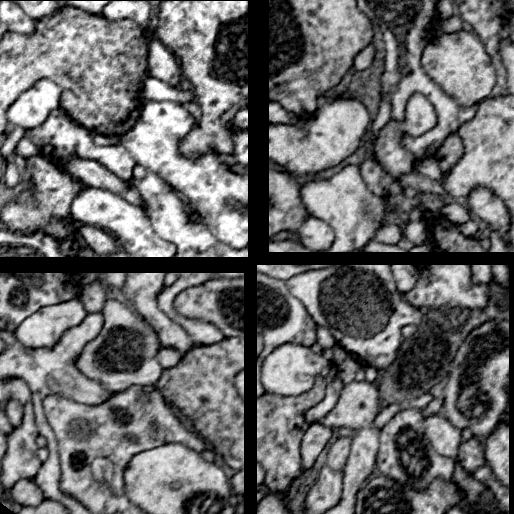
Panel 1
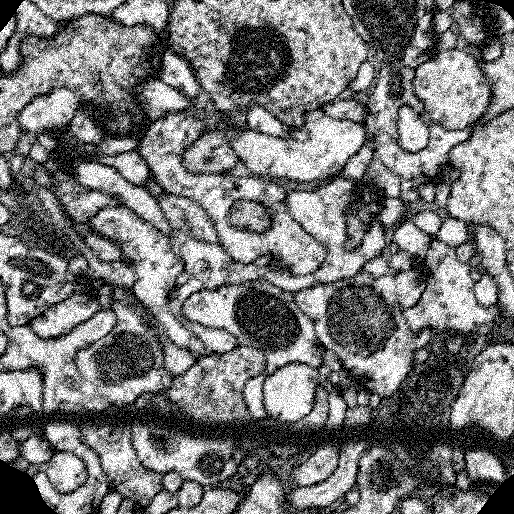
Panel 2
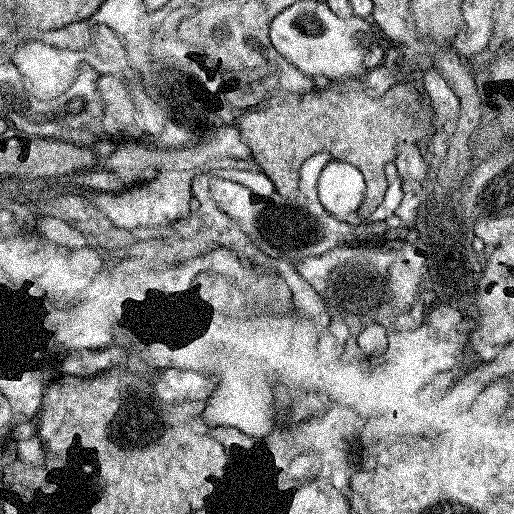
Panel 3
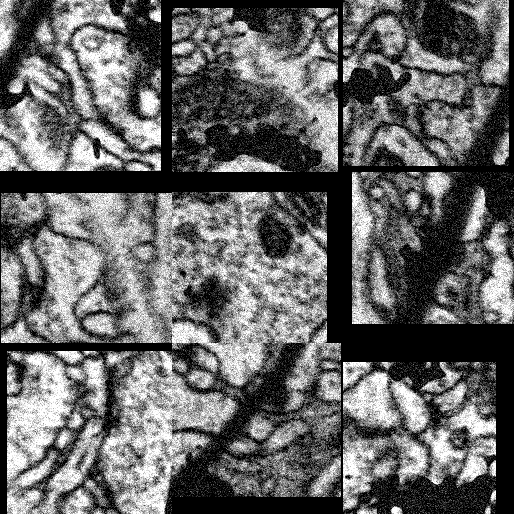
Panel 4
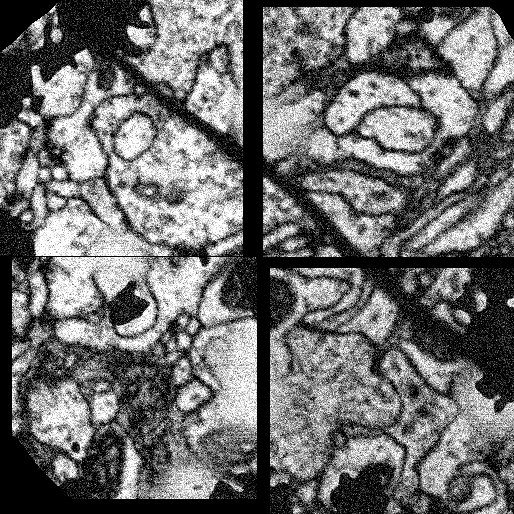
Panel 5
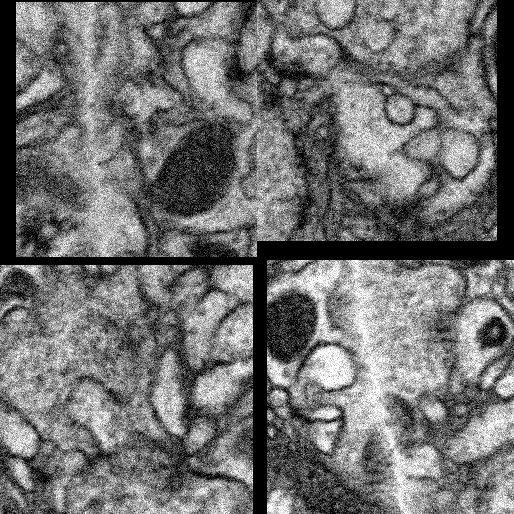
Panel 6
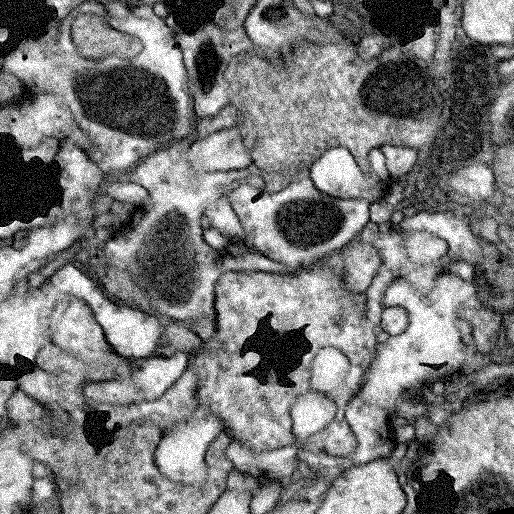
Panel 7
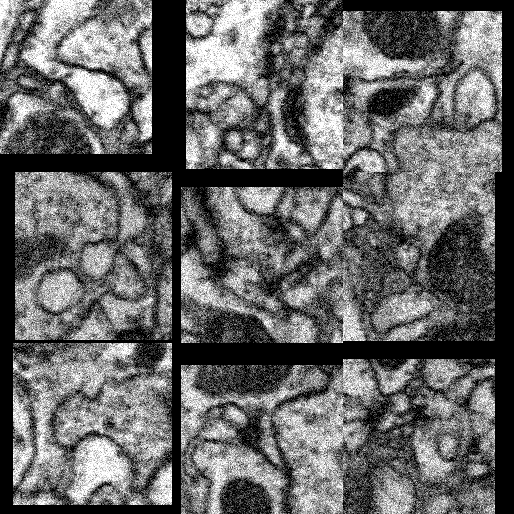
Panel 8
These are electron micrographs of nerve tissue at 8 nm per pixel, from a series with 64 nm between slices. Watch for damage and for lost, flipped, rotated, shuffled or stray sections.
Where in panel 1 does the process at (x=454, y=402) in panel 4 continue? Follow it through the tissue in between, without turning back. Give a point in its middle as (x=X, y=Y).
(x=364, y=61)

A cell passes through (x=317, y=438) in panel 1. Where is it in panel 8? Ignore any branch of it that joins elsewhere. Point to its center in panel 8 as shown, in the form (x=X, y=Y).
(x=355, y=434)

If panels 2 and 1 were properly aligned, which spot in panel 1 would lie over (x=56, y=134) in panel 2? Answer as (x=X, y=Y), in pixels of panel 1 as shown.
(x=43, y=126)

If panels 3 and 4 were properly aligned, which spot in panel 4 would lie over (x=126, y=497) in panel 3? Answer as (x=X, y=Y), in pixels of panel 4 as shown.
(x=283, y=289)

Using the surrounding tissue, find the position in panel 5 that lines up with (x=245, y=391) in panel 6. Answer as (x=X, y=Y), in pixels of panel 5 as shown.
(x=347, y=171)

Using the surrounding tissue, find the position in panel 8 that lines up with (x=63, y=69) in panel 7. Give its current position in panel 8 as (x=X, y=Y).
(x=203, y=309)

